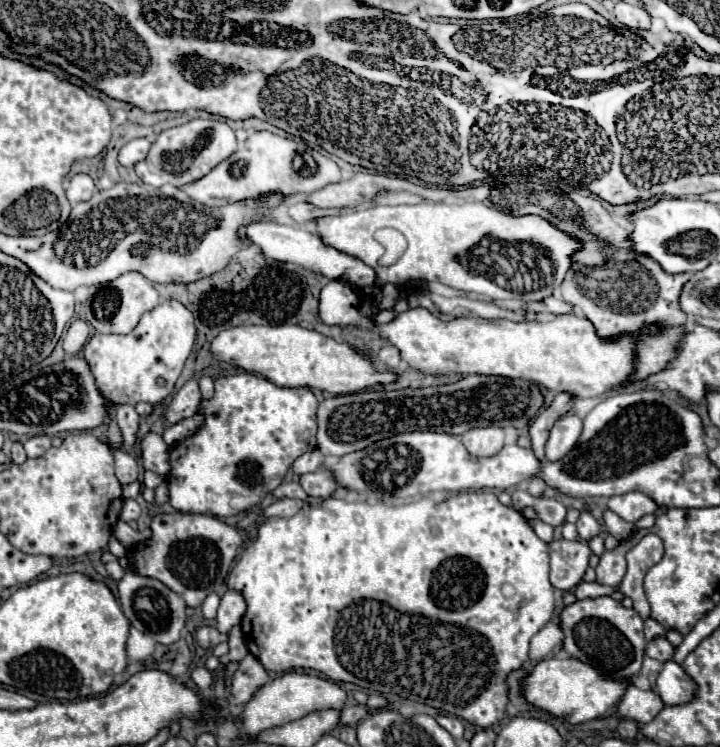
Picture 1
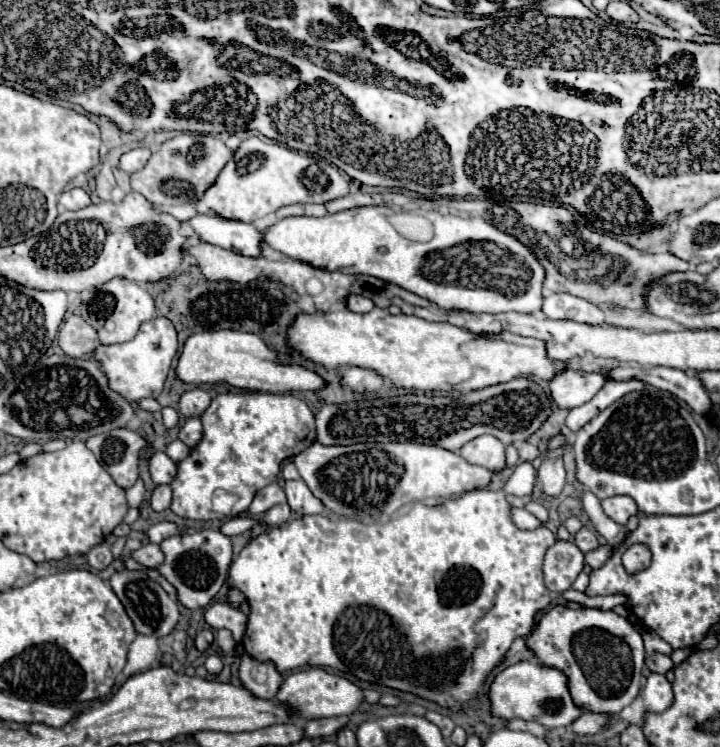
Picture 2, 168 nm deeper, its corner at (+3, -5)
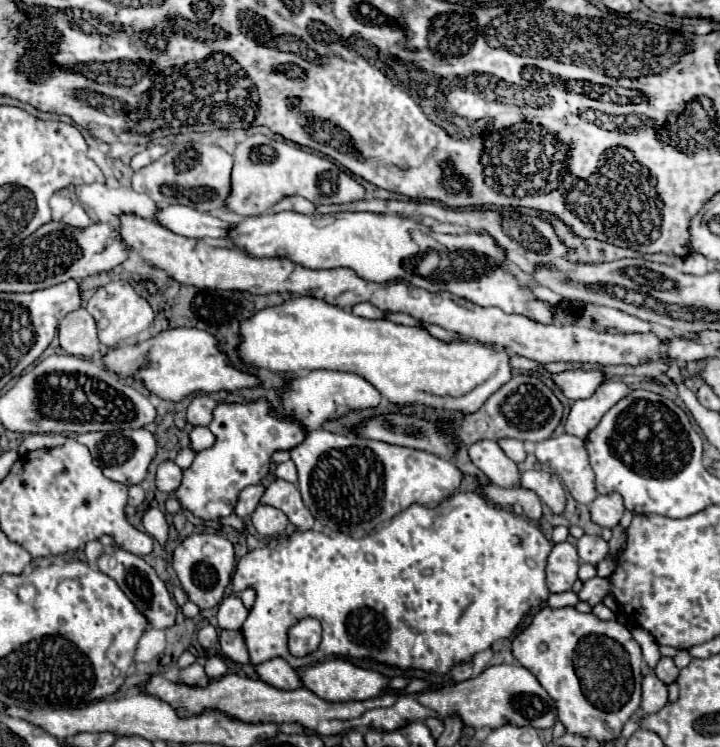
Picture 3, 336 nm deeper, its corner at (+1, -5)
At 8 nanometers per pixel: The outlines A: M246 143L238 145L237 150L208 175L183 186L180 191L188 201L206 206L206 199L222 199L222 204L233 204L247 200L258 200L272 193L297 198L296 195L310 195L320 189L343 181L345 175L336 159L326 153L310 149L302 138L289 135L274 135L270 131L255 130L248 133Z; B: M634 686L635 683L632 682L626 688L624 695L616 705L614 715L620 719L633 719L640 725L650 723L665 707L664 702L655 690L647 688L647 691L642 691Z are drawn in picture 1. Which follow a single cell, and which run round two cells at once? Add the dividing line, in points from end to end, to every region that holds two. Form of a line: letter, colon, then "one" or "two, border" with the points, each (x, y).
A: one
B: one

